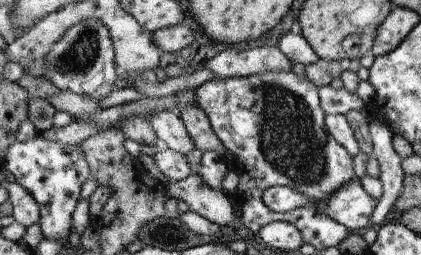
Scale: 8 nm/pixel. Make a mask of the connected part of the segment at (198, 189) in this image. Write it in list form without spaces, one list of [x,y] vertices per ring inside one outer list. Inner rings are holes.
[[[199,174],[179,181],[169,180],[164,184],[164,191],[178,202],[186,203],[190,211],[216,224],[229,226],[234,223],[235,210],[230,196],[210,189]]]

